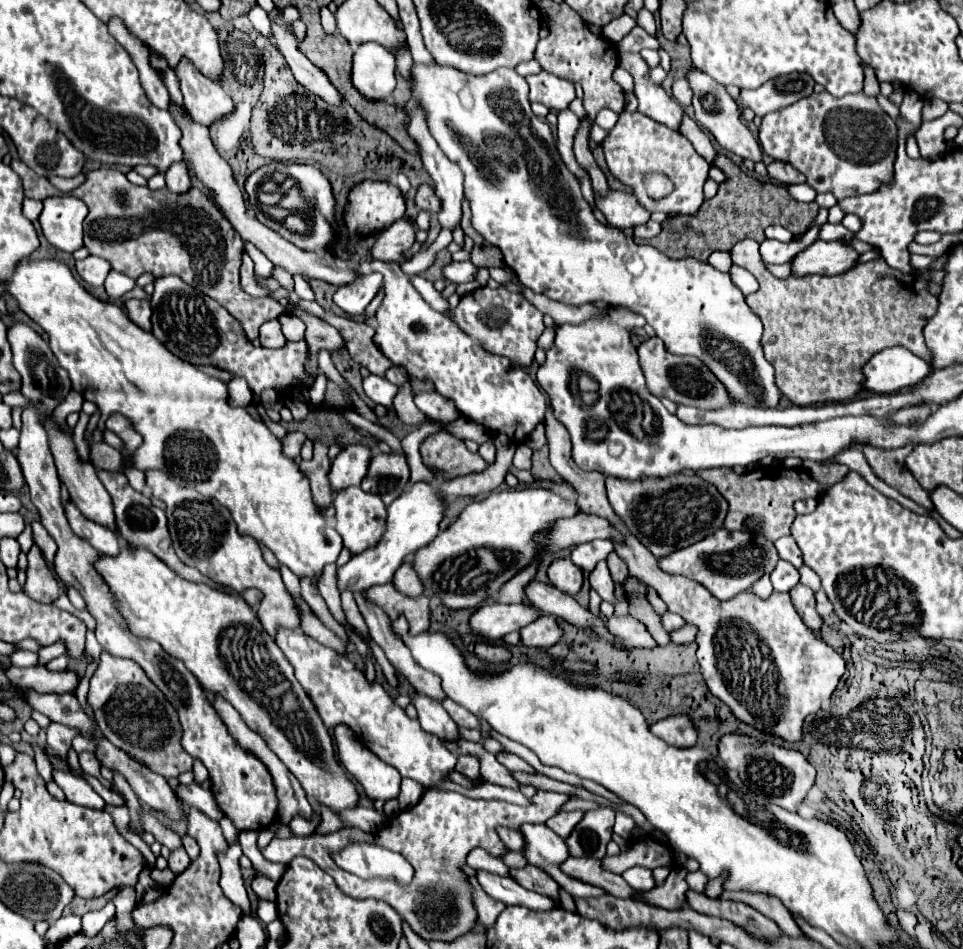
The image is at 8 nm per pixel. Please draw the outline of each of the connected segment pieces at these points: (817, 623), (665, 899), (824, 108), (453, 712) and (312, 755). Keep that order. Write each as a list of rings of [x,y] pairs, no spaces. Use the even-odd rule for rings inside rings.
[[[796,584],[790,592],[790,598],[794,602],[796,612],[800,614],[800,618],[804,620],[804,624],[812,630],[818,632],[822,628],[822,618],[816,612],[816,600],[814,600],[814,592],[802,584]]]
[[[672,868],[670,876],[662,886],[652,888],[650,892],[640,892],[640,902],[648,902],[660,908],[680,908],[686,900],[688,884],[686,884],[686,868]]]
[[[822,92],[798,100],[796,104],[784,110],[766,114],[762,118],[760,144],[762,150],[774,160],[782,160],[796,166],[816,192],[832,192],[838,200],[844,200],[848,196],[862,196],[876,192],[884,182],[892,178],[892,164],[896,158],[898,136],[896,136],[896,122],[880,108],[876,98],[870,98],[864,92],[848,94],[842,98],[834,98],[828,92]]]
[[[444,698],[444,700],[442,700],[442,706],[444,706],[444,710],[450,714],[450,718],[452,718],[458,726],[466,726],[466,728],[476,728],[476,726],[478,726],[476,716],[474,716],[470,710],[466,710],[464,706],[456,704],[454,700]]]
[[[122,548],[120,554],[116,556],[100,554],[98,560],[94,562],[94,568],[108,584],[114,596],[114,604],[118,612],[124,616],[124,620],[128,622],[128,628],[132,630],[132,634],[140,636],[142,640],[158,642],[172,658],[182,660],[184,666],[198,678],[200,686],[206,692],[216,694],[226,702],[230,702],[238,710],[240,718],[248,724],[248,728],[254,730],[266,742],[266,746],[286,764],[286,768],[298,778],[298,782],[306,790],[306,798],[314,814],[312,818],[302,818],[302,816],[292,818],[290,828],[296,836],[316,834],[316,828],[322,822],[322,816],[320,816],[322,806],[334,812],[358,808],[360,794],[354,782],[350,780],[348,772],[338,762],[332,734],[322,724],[304,688],[300,688],[300,682],[294,676],[292,664],[288,664],[288,658],[280,652],[274,638],[268,636],[268,632],[264,632],[264,626],[260,624],[256,612],[246,604],[246,600],[240,594],[226,594],[208,584],[188,582],[176,572],[172,572],[158,556],[148,552],[146,548],[130,548],[130,550]]]

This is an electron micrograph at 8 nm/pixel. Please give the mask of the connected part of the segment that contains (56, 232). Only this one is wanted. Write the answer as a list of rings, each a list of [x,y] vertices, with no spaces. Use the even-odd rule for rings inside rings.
[[[52,196],[44,200],[40,226],[46,240],[64,252],[82,248],[82,222],[88,208],[82,200],[72,196]]]

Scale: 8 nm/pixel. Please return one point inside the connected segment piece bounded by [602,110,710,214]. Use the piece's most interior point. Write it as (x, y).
(637, 145)

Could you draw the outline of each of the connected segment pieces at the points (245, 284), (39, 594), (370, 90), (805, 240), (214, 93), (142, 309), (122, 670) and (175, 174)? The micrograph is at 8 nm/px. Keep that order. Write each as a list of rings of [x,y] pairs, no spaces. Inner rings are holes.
[[[242,252],[240,278],[242,278],[242,288],[244,288],[244,292],[248,292],[250,296],[256,296],[256,298],[268,298],[268,296],[272,296],[272,290],[268,290],[268,288],[260,288],[260,284],[256,284],[254,262],[250,260],[250,256],[248,256],[246,252]]]
[[[36,544],[28,552],[26,584],[24,584],[22,592],[40,604],[54,604],[60,596],[60,586],[58,586],[56,574],[48,568],[48,564]]]
[[[376,42],[362,44],[354,54],[352,86],[372,102],[380,102],[392,94],[396,86],[394,56]]]
[[[812,226],[806,234],[802,234],[796,242],[790,242],[790,244],[784,244],[784,242],[778,242],[778,240],[765,239],[759,248],[762,260],[766,264],[786,264],[786,262],[790,262],[796,254],[800,254],[804,248],[808,248],[810,244],[814,244],[818,240],[820,228],[822,226]]]
[[[180,60],[180,64],[174,68],[174,74],[180,84],[184,108],[196,122],[210,126],[214,120],[234,110],[232,98],[220,88],[218,80],[196,72],[190,60]]]
[[[130,298],[130,300],[126,300],[126,308],[128,308],[130,320],[134,324],[140,324],[140,328],[144,328],[146,332],[150,332],[150,316],[152,316],[150,304],[146,300]]]
[[[102,652],[100,664],[90,680],[88,702],[94,708],[102,734],[118,748],[124,748],[124,752],[144,760],[152,772],[164,778],[178,778],[178,774],[192,770],[192,758],[180,746],[182,730],[174,706],[134,660]]]
[[[176,162],[176,164],[172,164],[172,168],[168,168],[168,172],[166,172],[164,176],[166,176],[166,186],[168,186],[168,190],[174,192],[174,194],[188,192],[188,188],[192,186],[184,162]]]

